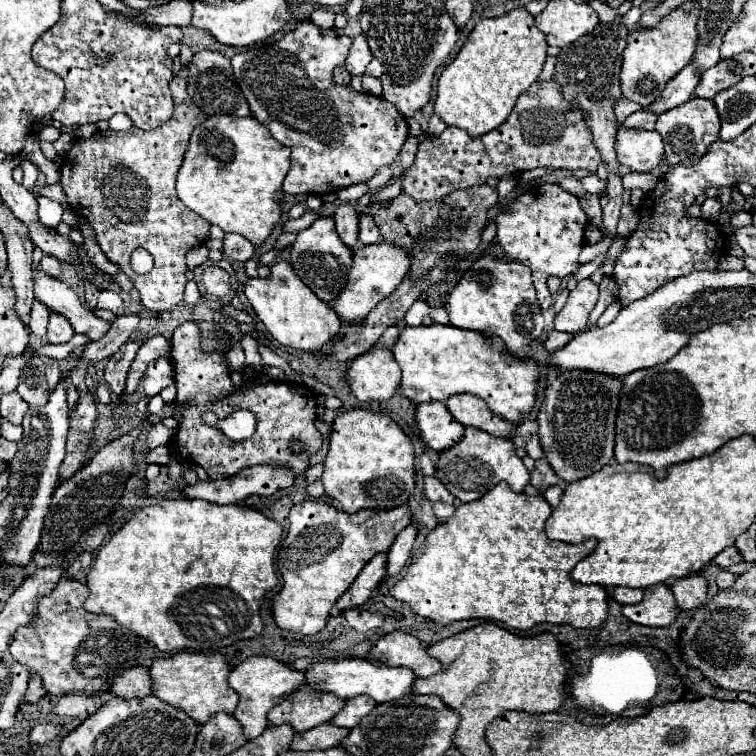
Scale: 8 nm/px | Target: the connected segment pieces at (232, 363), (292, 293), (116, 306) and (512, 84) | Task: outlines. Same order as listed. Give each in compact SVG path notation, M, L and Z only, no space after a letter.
M240 343L226 355L226 361L228 361L230 371L240 371L244 367L244 351L242 351Z
M286 259L276 261L276 263L272 265L272 269L270 269L270 275L268 275L266 279L262 279L262 277L254 277L254 279L248 277L248 279L244 281L244 295L246 295L246 299L250 301L250 305L252 305L254 313L256 313L256 317L266 325L266 329L270 331L270 335L272 335L278 343L282 343L282 345L288 345L288 347L294 347L294 349L302 349L302 351L320 351L320 349L338 333L338 329L340 329L340 317L336 315L336 311L334 311L328 303L320 301L320 299L302 283L302 279L298 279L298 275L294 273L294 269L290 267L290 263L288 263Z
M102 291L100 297L98 297L98 305L96 307L98 309L108 309L114 315L122 315L124 313L124 301L114 291Z
M522 7L514 9L502 17L496 19L484 19L474 27L474 31L468 35L464 47L454 57L454 61L442 71L438 79L438 93L434 101L434 113L450 127L460 127L468 131L470 137L480 137L498 125L506 121L512 107L516 105L516 99L520 93L524 93L540 75L544 61L546 61L546 35L534 25L534 17Z

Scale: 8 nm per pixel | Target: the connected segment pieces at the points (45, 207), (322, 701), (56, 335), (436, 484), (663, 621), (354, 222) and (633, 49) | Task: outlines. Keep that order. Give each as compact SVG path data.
M38 197L38 215L40 215L40 221L50 227L50 229L56 229L60 223L62 223L62 213L64 213L64 207L52 199L46 199L46 197Z
M304 685L298 691L294 691L286 701L268 711L268 723L288 723L294 731L302 733L306 729L328 723L342 707L344 699L338 699L330 693L318 693Z
M50 313L50 321L48 321L48 333L46 339L50 343L68 343L74 337L74 329L72 325L58 313Z
M426 477L426 497L430 501L446 501L446 503L458 503L454 495L444 487L444 483L438 477Z
M662 583L644 589L644 599L636 605L622 607L622 615L638 625L668 627L676 619L678 607L672 591Z
M340 203L334 213L334 221L336 221L336 231L338 231L340 239L350 249L354 249L354 245L358 241L358 213L354 211L354 207L348 203Z
M688 1L682 3L678 9L674 9L668 17L664 17L654 29L630 31L628 47L624 49L624 63L620 71L620 85L624 97L640 103L642 107L648 107L662 95L662 87L666 87L666 83L686 63L690 63L696 51L698 13L700 13L700 3Z

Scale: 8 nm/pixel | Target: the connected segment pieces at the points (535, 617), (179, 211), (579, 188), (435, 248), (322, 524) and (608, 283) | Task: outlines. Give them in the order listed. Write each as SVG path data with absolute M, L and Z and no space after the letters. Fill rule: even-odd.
M506 481L498 483L482 499L458 505L446 523L430 531L422 547L412 555L404 579L390 589L392 597L408 603L416 615L438 623L488 619L500 621L516 631L528 631L538 623L570 625L576 629L598 627L608 615L606 589L602 585L580 585L570 575L574 565L594 551L596 539L580 545L550 541L544 533L550 511L552 507L542 495L530 497L526 493L514 493Z
M174 77L170 83L170 89L174 91L174 115L158 129L154 131L142 131L138 127L130 127L128 131L96 131L90 139L76 139L72 149L66 153L64 163L60 167L60 183L66 193L70 209L90 221L90 225L96 231L96 241L100 243L104 255L116 263L126 275L132 277L136 289L140 291L140 301L150 311L170 311L174 305L178 305L184 297L184 287L188 283L186 279L186 253L200 245L198 237L206 237L210 231L210 223L190 211L178 197L176 197L176 175L184 161L190 135L196 125L204 123L208 119L206 113L202 113L190 99L186 91L186 79ZM136 247L146 249L154 257L154 267L146 275L136 275L130 269L130 255Z
M563 178L559 184L568 192L576 195L578 198L583 197L586 192L579 180L574 178Z
M490 185L454 191L442 199L426 203L416 203L410 199L410 195L400 193L396 199L392 199L392 205L388 209L382 209L380 203L372 203L372 217L378 223L384 241L406 247L412 257L410 277L418 279L422 273L430 271L430 267L438 263L448 251L458 253L460 259L464 259L466 253L474 251L480 243L482 227L486 225L486 211L494 203L498 203L498 189Z
M306 499L292 507L288 519L290 529L276 557L284 583L274 597L274 619L282 629L316 635L324 629L330 609L348 591L362 567L374 555L386 553L396 533L412 523L412 513L404 505L390 511L358 511L350 515L326 501Z
M604 277L602 283L598 285L598 289L600 289L600 299L598 299L594 311L590 313L590 321L588 321L590 325L594 325L598 321L598 317L602 315L602 311L616 299L616 291L618 291L614 279L610 279L610 277Z

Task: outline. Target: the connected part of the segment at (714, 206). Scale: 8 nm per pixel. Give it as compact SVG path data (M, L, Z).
M706 199L704 201L704 207L702 207L702 213L706 219L716 219L722 211L722 203L718 199Z

